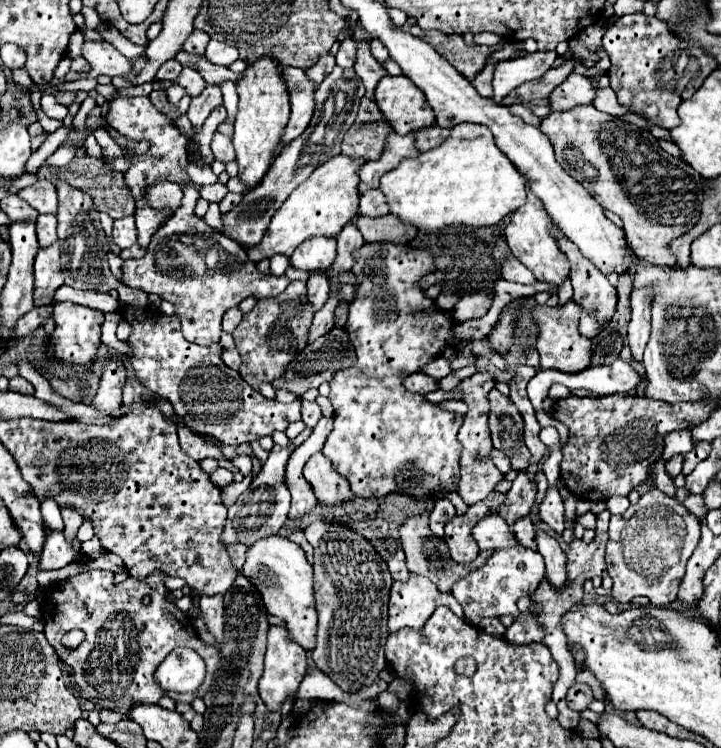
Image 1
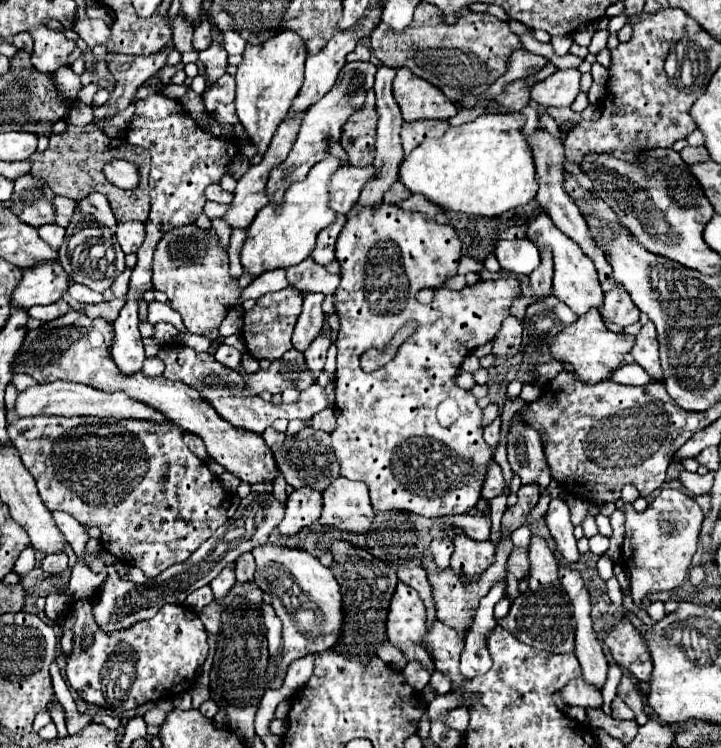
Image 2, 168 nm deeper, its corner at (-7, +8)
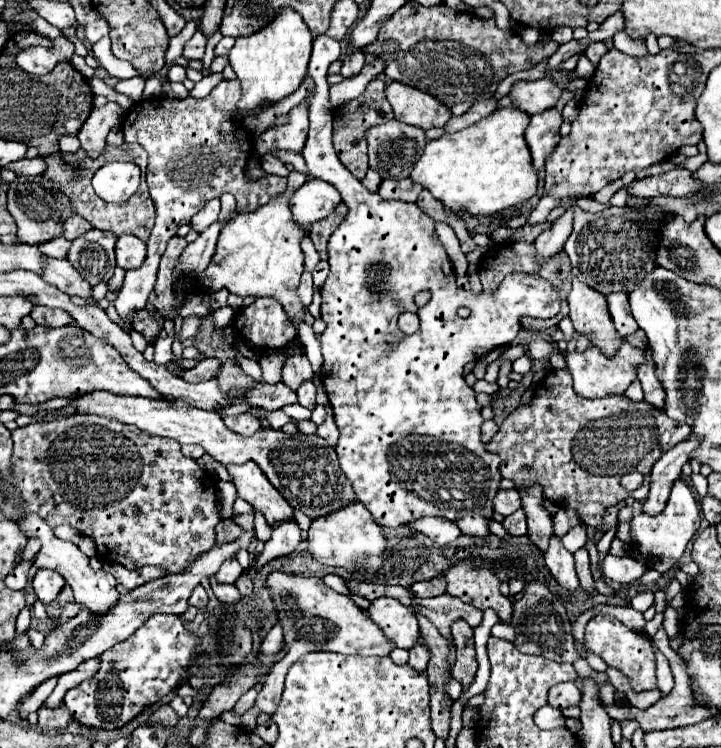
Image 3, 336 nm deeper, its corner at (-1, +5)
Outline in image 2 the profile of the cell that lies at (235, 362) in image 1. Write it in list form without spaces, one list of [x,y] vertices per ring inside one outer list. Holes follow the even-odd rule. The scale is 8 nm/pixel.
[[[221,345],[215,355],[213,355],[221,365],[225,365],[227,369],[237,369],[239,363],[241,363],[241,353],[235,349],[235,347],[229,347],[229,345]]]

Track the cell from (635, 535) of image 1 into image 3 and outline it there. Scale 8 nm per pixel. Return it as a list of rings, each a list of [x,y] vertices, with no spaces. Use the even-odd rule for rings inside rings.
[[[677,480],[671,488],[671,496],[665,510],[659,516],[635,516],[631,520],[631,558],[645,564],[651,558],[671,558],[679,562],[685,546],[699,528],[699,506],[685,482]]]

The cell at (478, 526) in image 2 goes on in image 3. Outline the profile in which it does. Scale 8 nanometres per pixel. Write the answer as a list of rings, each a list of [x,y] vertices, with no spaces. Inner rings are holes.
[[[419,518],[419,520],[413,520],[409,526],[421,534],[433,538],[441,546],[451,544],[453,540],[457,540],[461,536],[459,526],[453,520],[443,520],[443,518]]]

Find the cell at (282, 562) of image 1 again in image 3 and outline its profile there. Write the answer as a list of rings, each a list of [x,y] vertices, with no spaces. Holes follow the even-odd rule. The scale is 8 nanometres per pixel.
[[[275,570],[267,574],[265,586],[271,594],[271,600],[277,610],[279,624],[283,626],[285,634],[285,654],[283,658],[271,668],[267,680],[263,682],[263,688],[257,696],[255,708],[245,712],[243,716],[235,716],[235,712],[221,714],[224,722],[241,726],[245,730],[255,730],[255,718],[265,712],[273,714],[281,702],[283,682],[287,676],[287,670],[295,660],[299,660],[307,652],[315,650],[327,650],[327,652],[339,652],[339,654],[361,654],[361,656],[387,656],[395,644],[391,644],[385,634],[375,626],[375,622],[359,610],[359,606],[345,594],[335,592],[329,588],[319,576],[315,574],[289,574]]]

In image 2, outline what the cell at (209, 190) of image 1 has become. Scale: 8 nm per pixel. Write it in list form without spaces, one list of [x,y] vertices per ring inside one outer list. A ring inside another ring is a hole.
[[[209,185],[209,187],[205,189],[205,197],[207,197],[209,201],[223,203],[223,205],[227,205],[227,203],[233,199],[233,195],[227,193],[227,191],[223,191],[221,185]]]

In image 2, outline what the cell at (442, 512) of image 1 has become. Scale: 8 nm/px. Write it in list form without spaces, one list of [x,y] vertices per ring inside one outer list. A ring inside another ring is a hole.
[[[449,539],[445,541],[433,541],[431,543],[431,553],[433,553],[433,561],[435,565],[439,565],[439,569],[447,569],[449,567],[449,557],[453,551],[453,543]]]

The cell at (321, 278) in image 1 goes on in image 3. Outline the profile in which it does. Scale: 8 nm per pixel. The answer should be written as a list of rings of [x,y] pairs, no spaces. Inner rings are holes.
[[[297,344],[293,348],[293,354],[287,356],[287,362],[283,364],[283,382],[297,390],[301,382],[315,378],[315,372],[311,370],[311,364],[305,356],[305,352],[301,352],[301,344]]]

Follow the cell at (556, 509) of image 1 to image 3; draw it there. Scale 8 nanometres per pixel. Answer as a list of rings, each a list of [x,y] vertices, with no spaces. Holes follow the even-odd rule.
[[[551,536],[549,540],[549,548],[547,552],[543,552],[545,564],[549,568],[549,572],[557,578],[557,582],[567,588],[567,590],[575,590],[579,588],[579,578],[575,574],[575,562],[573,562],[573,554],[563,546],[559,536]]]

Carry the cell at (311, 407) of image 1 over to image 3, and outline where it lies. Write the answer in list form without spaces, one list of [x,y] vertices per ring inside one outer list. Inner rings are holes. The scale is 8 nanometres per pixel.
[[[327,416],[327,418],[323,420],[323,424],[317,426],[317,436],[325,438],[331,448],[335,446],[335,442],[337,442],[337,438],[339,438],[339,430],[337,430],[337,426],[335,426],[333,416]]]

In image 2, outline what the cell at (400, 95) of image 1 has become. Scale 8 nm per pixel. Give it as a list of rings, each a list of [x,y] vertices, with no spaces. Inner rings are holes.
[[[397,69],[393,79],[393,95],[405,121],[449,119],[457,115],[457,107],[447,101],[439,89],[421,77],[415,77],[409,69]]]

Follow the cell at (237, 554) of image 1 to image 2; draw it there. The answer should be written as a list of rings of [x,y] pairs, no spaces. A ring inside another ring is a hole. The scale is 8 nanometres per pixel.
[[[243,553],[243,555],[235,561],[235,573],[237,573],[237,581],[241,581],[241,583],[253,581],[255,559],[253,559],[251,553]]]

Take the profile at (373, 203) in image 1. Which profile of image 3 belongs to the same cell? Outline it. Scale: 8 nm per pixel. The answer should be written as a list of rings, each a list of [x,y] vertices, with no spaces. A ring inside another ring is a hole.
[[[405,178],[405,180],[383,180],[379,186],[379,196],[383,200],[401,200],[401,202],[415,202],[419,192],[423,188],[419,188],[419,184],[415,184],[413,180]]]

